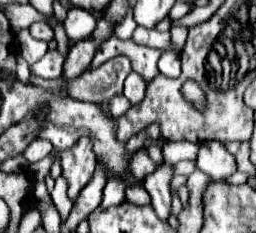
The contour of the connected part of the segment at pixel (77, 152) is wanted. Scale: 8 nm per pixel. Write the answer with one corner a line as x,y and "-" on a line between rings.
80,139
76,147
62,151
62,175
68,181
68,197
72,201
76,201
76,197
80,195
80,191
86,187
86,183
92,179
94,175
94,167
96,167
96,153
92,151
92,143

